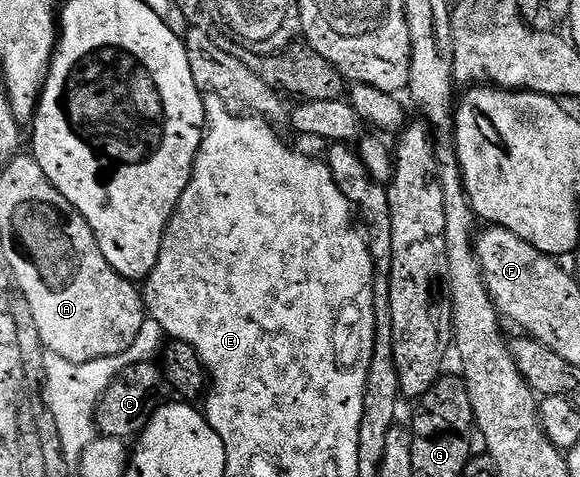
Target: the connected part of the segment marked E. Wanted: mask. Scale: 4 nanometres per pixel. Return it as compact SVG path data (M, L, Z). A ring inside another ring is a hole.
M215 93L204 94L203 106L206 125L190 181L163 233L163 246L157 263L141 289L146 312L154 315L168 338L189 343L189 347L193 347L207 364L209 392L205 397L205 416L216 420L215 430L221 439L227 437L227 417L239 417L239 405L251 405L251 401L255 401L255 405L263 405L263 409L291 409L291 405L303 405L299 413L307 413L307 417L323 417L323 409L335 409L335 413L351 417L351 425L355 425L355 417L363 415L369 369L375 351L375 260L371 258L368 238L362 232L353 237L358 229L356 224L341 221L350 218L353 210L339 205L339 201L347 200L324 160L313 159L287 145L266 118L232 114Z

